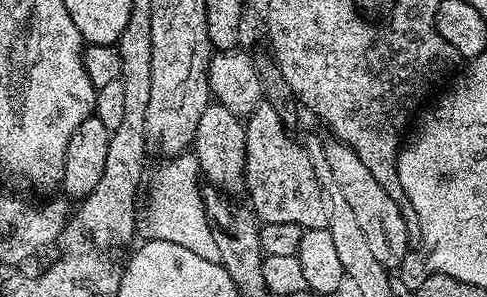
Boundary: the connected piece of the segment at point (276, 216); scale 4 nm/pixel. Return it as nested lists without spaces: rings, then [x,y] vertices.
[[[264,101],[256,105],[251,115],[245,116],[246,124],[246,178],[245,194],[250,194],[249,206],[262,223],[288,221],[288,225],[300,225],[303,229],[326,227],[326,206],[322,190],[318,187],[312,161],[305,146],[297,143],[286,132],[282,115]]]

